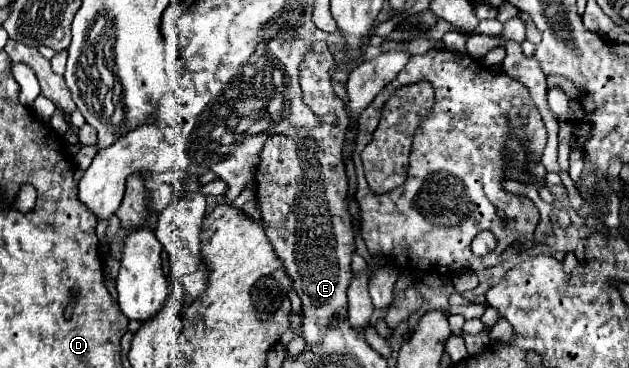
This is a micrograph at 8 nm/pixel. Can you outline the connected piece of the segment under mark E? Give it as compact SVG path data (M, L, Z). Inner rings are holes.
M312 41L310 51L304 55L304 61L300 63L300 87L302 87L302 101L312 109L312 113L318 117L324 117L326 113L334 111L338 115L338 125L326 125L320 123L316 129L288 129L284 133L270 135L260 151L260 161L254 177L256 187L256 199L262 209L262 223L266 227L268 241L276 253L276 257L286 267L286 273L294 281L294 291L298 293L302 301L302 329L304 339L312 347L320 343L320 335L324 333L324 327L332 321L332 317L338 311L344 311L348 305L346 289L352 279L350 269L350 257L356 251L354 245L354 231L352 231L352 215L348 213L346 203L346 171L342 163L342 147L344 147L344 131L348 127L348 115L344 111L342 99L334 95L334 89L330 85L332 79L332 53L326 47L326 41Z

